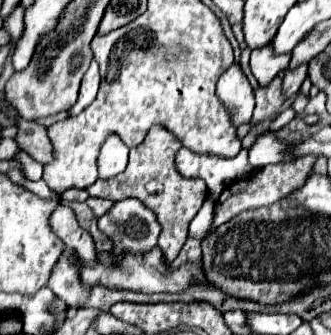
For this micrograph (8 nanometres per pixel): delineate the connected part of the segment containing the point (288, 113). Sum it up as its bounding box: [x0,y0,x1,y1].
[270,106,296,130]

